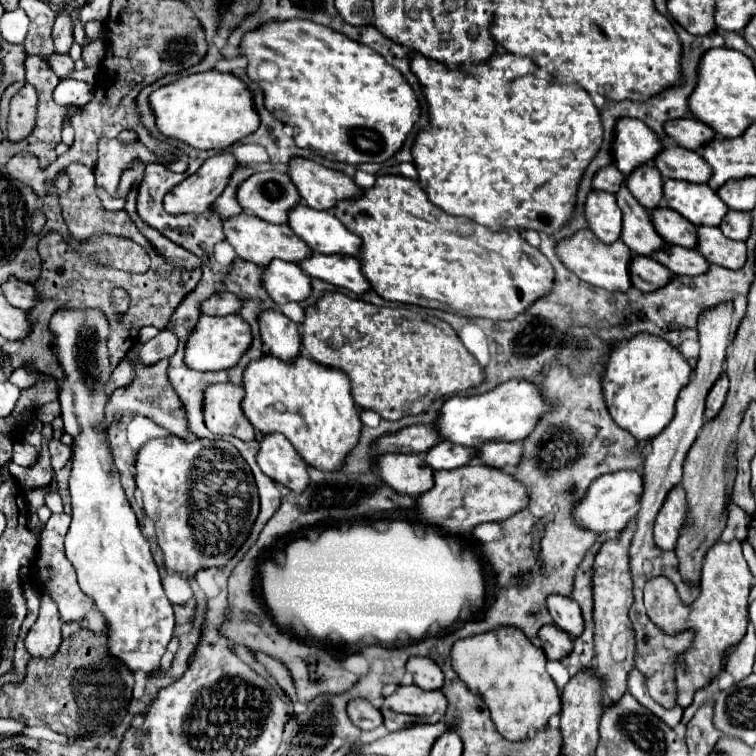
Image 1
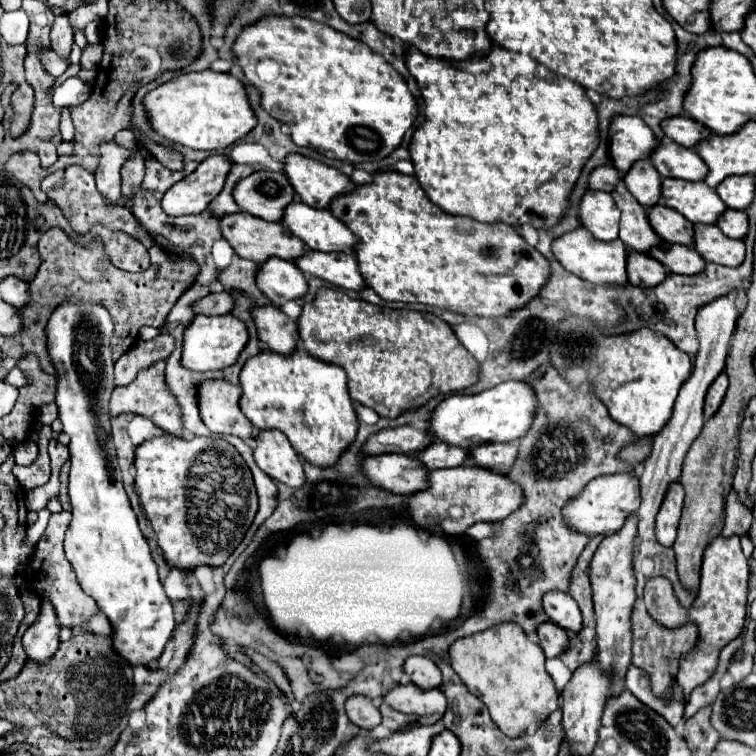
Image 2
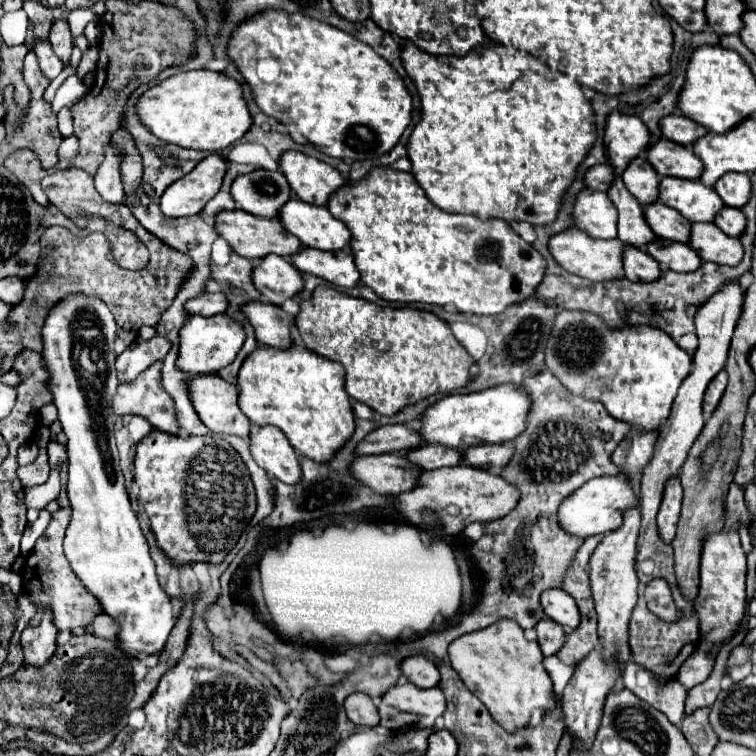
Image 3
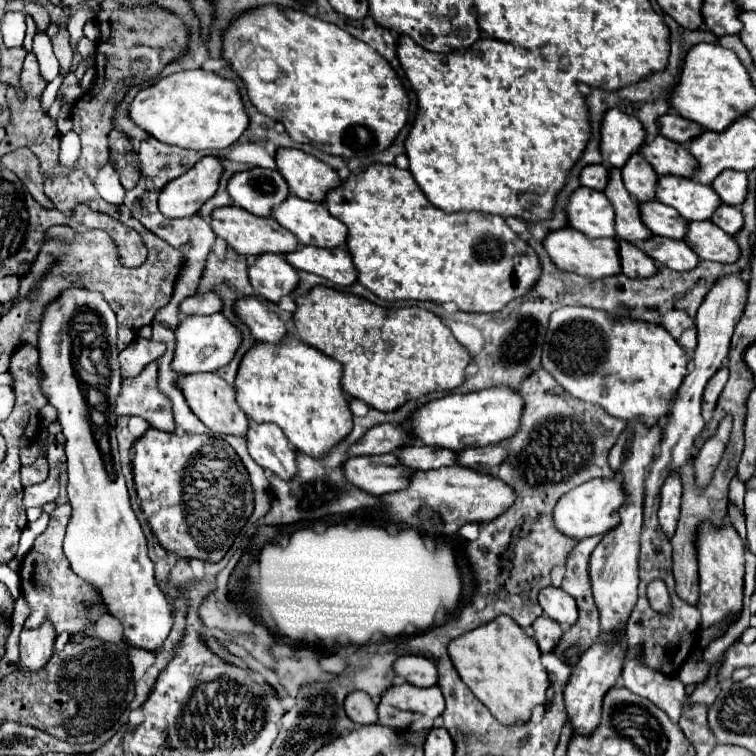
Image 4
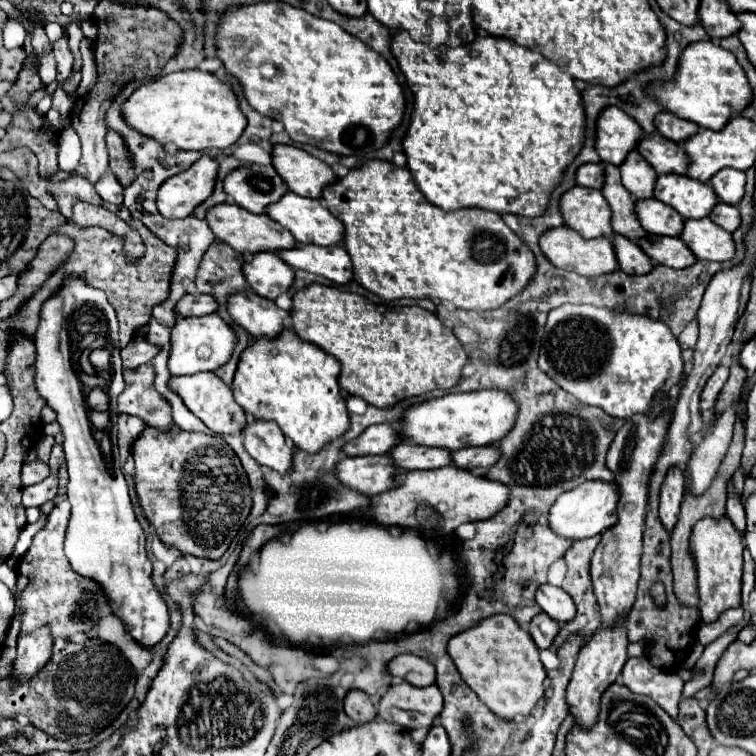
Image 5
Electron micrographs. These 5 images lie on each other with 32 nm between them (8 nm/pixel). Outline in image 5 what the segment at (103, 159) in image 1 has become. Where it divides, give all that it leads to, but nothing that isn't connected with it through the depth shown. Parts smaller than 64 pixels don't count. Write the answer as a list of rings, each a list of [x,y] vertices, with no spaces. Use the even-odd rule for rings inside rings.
[[[110,170],[96,182],[96,192],[110,204],[122,204],[122,186]]]

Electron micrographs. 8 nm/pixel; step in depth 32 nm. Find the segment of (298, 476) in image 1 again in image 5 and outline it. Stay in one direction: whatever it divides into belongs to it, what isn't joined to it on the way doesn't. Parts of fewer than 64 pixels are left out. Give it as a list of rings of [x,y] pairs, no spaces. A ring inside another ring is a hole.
[[[250,420],[240,436],[246,452],[258,464],[272,468],[280,474],[292,468],[292,448],[286,446],[286,436],[276,422]]]

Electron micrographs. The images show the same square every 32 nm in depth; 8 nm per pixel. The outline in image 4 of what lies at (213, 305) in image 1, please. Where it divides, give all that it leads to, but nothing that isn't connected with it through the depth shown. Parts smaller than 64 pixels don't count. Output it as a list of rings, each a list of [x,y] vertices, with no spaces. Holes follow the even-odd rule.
[[[208,292],[208,294],[194,294],[194,296],[188,296],[184,302],[180,302],[180,312],[184,316],[192,316],[192,314],[208,316],[208,314],[220,312],[220,308],[222,308],[222,302],[212,292]]]

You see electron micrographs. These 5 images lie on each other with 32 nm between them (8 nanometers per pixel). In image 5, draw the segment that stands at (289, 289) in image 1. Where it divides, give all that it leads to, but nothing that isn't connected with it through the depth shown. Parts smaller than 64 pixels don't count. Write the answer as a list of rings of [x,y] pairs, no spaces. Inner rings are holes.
[[[256,252],[250,260],[244,260],[242,272],[248,286],[270,300],[288,292],[294,280],[294,270],[276,252]]]

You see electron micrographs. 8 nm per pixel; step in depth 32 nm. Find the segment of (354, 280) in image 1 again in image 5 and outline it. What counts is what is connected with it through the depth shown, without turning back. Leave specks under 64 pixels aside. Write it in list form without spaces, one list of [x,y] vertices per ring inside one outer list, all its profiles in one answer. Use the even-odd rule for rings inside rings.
[[[300,244],[292,250],[278,250],[278,254],[288,266],[308,270],[336,284],[346,284],[352,280],[352,262],[348,252],[340,244],[332,248],[320,248],[316,244]]]

